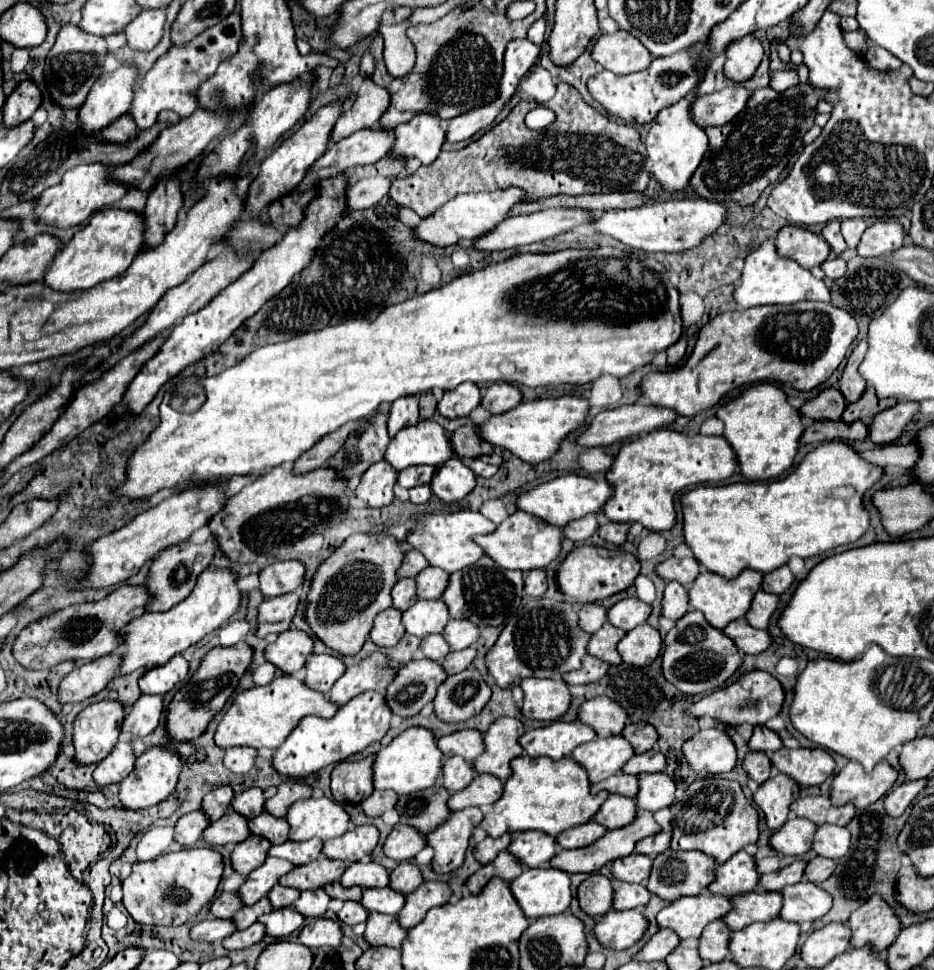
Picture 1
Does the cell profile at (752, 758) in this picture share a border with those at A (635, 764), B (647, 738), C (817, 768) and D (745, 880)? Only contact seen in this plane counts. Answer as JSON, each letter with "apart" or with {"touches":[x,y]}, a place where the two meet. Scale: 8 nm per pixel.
{"A":"apart","B":"apart","C":{"touches":[771,763]},"D":"apart"}

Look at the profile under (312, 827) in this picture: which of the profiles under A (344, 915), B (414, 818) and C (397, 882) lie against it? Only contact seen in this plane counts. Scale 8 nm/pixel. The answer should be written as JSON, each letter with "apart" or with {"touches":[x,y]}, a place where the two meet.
{"A":"apart","B":"apart","C":"apart"}

